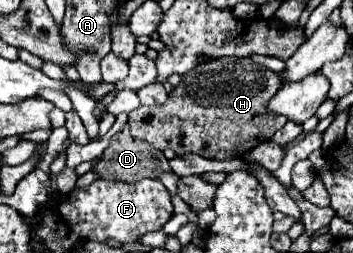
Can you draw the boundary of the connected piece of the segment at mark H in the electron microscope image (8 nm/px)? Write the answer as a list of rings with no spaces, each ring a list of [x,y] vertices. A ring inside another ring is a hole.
[[[216,58],[184,74],[164,106],[152,110],[148,106],[136,108],[128,116],[128,126],[134,138],[146,140],[158,150],[172,148],[178,156],[200,154],[210,160],[242,158],[286,124],[284,116],[272,116],[264,110],[268,98],[280,86],[278,72],[254,64],[250,58]]]

